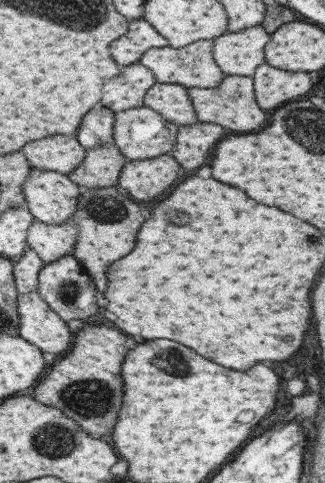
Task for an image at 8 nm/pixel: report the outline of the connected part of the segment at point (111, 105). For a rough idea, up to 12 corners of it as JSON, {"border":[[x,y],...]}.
{"border":[[139,62],[122,66],[102,88],[115,113],[143,105],[154,84]]}

